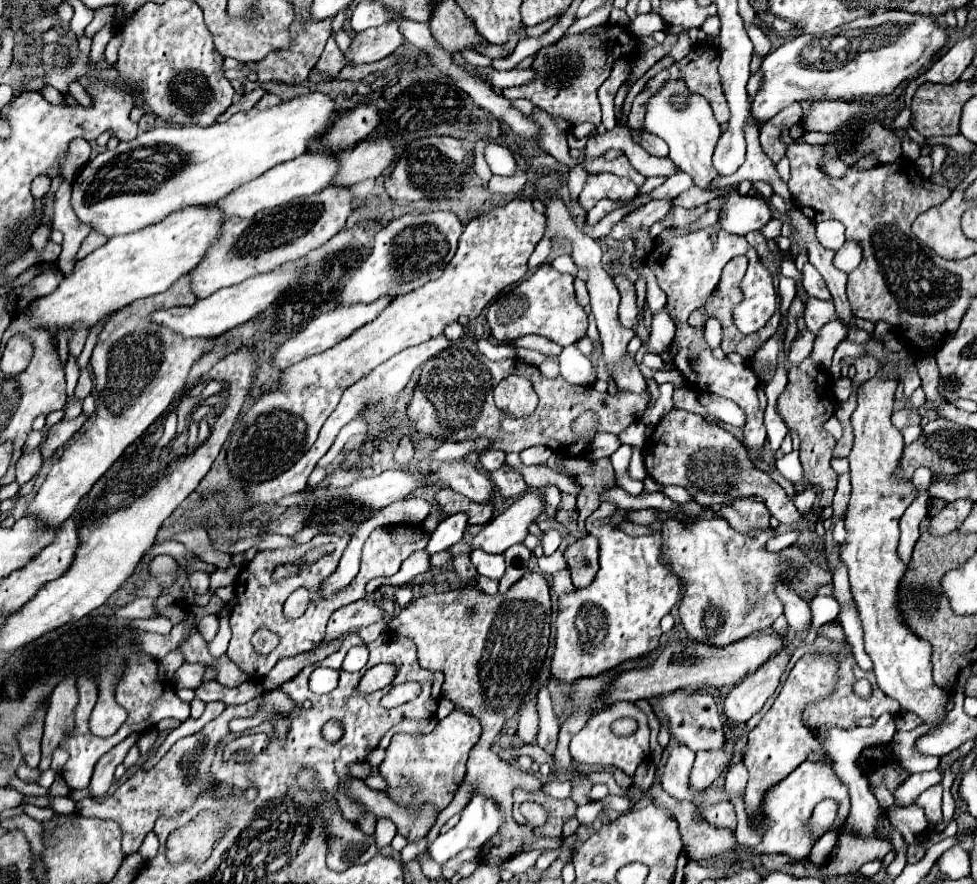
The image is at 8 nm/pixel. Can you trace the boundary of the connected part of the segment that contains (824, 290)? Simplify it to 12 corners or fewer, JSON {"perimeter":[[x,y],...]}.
{"perimeter":[[804,265],[804,289],[810,297],[832,299],[824,277],[814,265]]}

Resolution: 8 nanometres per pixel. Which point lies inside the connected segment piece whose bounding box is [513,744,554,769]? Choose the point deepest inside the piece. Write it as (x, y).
(534, 751)

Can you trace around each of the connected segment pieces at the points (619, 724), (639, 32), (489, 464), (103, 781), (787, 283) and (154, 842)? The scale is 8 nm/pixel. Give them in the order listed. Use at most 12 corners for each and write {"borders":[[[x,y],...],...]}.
{"borders":[[[630,718],[619,719],[611,729],[616,735],[631,735],[637,723]],[[656,13],[638,15],[630,29],[636,37],[664,31],[664,21]],[[488,452],[479,461],[488,471],[499,469],[505,454]],[[138,733],[110,749],[94,767],[90,781],[92,797],[104,797],[114,781],[114,769]],[[793,279],[779,284],[780,312],[790,307],[797,290]],[[148,833],[140,855],[150,861],[158,853],[158,837]]]}

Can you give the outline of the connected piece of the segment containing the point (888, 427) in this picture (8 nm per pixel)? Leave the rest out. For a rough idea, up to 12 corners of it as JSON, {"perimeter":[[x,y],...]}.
{"perimeter":[[898,381],[858,387],[848,565],[878,687],[936,729],[950,693],[904,627]]}

